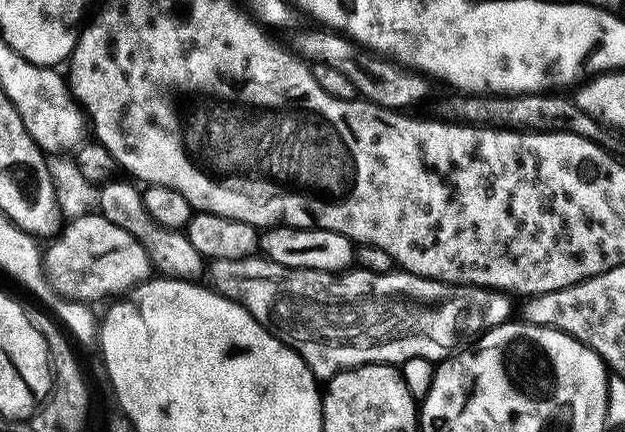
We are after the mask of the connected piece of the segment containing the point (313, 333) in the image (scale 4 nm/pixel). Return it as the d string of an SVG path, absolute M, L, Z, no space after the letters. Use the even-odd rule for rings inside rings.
M256 254L249 258L221 258L220 260L212 260L209 264L209 276L210 272L212 278L215 279L213 281L215 291L220 292L225 298L237 302L245 310L249 310L249 314L253 314L253 318L257 318L257 322L261 322L261 326L268 328L277 339L285 342L285 346L293 349L307 363L309 370L315 375L315 379L320 382L330 380L331 377L337 375L338 372L343 372L346 368L360 368L362 364L393 364L401 366L409 358L417 358L418 356L436 362L446 360L448 356L456 351L457 342L467 342L473 338L473 330L477 330L477 326L481 326L481 322L485 322L485 329L496 328L497 326L508 323L508 320L512 317L510 314L513 300L506 292L495 292L492 288L478 288L472 284L446 284L440 280L421 278L417 274L402 270L370 272L369 270L355 266L346 272L322 272L321 270L305 270L304 268L281 266L277 262ZM469 306L471 306L471 336L461 326L461 324L467 324L467 320L463 320L463 316L467 316Z

